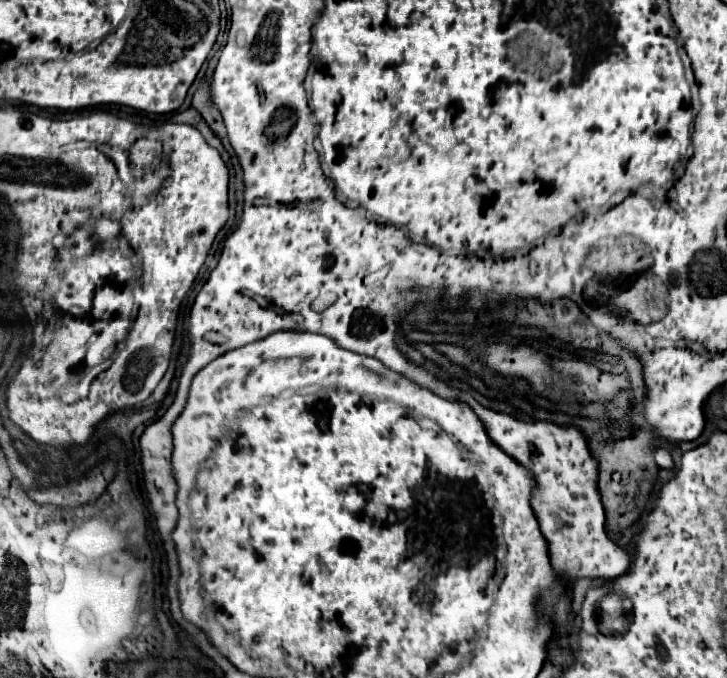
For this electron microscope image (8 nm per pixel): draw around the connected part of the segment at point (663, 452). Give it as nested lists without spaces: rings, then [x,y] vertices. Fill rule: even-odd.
[[[656,447],[652,450],[655,462],[662,469],[673,469],[674,462],[669,450],[665,447]]]

